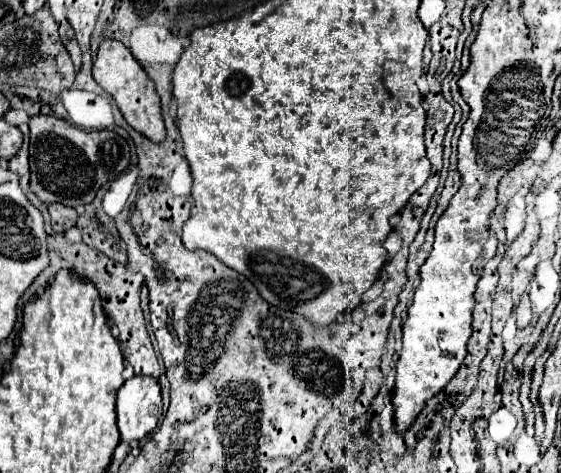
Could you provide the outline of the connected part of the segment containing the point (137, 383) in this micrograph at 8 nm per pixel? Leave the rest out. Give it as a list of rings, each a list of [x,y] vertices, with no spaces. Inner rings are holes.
[[[133,376],[117,390],[117,426],[123,442],[145,438],[161,412],[161,386],[155,378]]]

